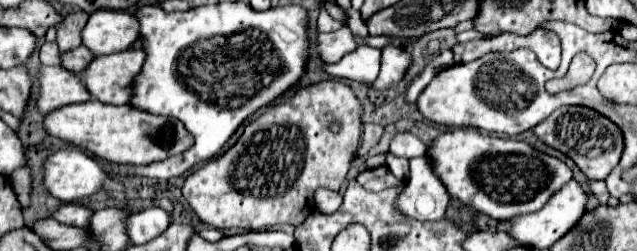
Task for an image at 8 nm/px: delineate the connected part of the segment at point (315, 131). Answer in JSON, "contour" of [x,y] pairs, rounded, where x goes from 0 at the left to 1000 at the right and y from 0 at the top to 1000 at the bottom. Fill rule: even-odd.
{"contour":[[[509,319],[502,335],[471,351],[452,398],[427,422],[421,446],[389,486],[370,574],[361,582],[349,622],[301,685],[286,741],[286,781],[320,892],[342,916],[411,916],[414,900],[430,892],[465,900],[493,837],[493,757],[499,741],[518,757],[531,757],[537,741],[565,558],[565,510],[568,430],[546,335],[531,319]],[[524,478],[534,478],[537,494],[531,534],[521,534],[518,518],[518,486]]]}

